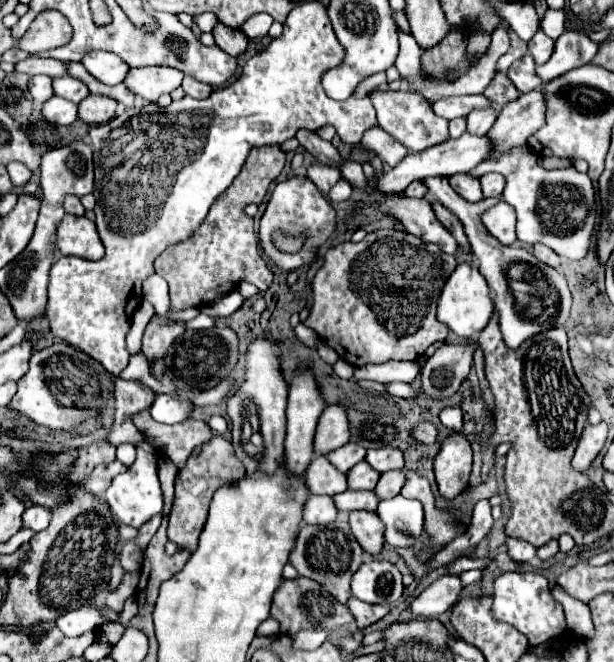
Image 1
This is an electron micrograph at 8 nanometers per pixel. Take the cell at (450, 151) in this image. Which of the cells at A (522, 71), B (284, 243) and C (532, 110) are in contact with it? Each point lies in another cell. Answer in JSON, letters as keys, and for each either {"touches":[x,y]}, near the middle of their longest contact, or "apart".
{"A":"apart","B":"apart","C":{"touches":[493,145]}}

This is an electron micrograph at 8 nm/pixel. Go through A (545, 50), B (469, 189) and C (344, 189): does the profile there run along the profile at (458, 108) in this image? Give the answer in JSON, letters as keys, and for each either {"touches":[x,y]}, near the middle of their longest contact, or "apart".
{"A":"apart","B":"apart","C":"apart"}

